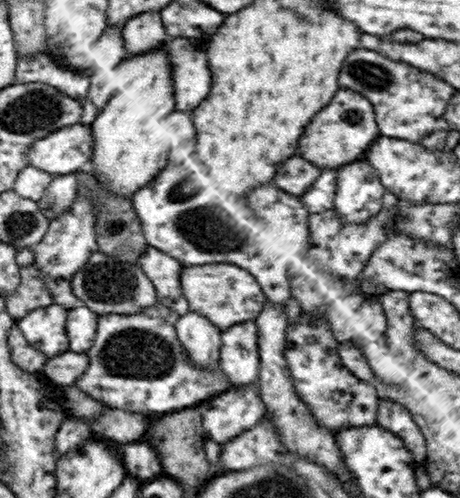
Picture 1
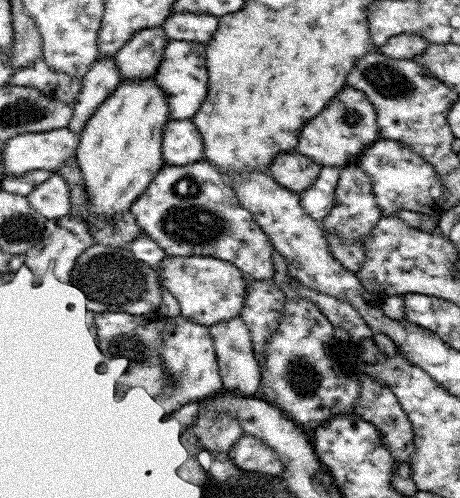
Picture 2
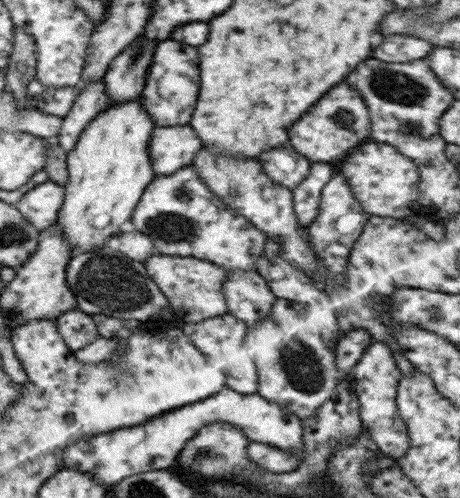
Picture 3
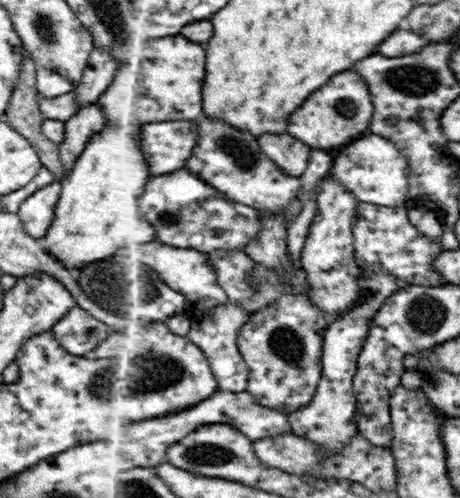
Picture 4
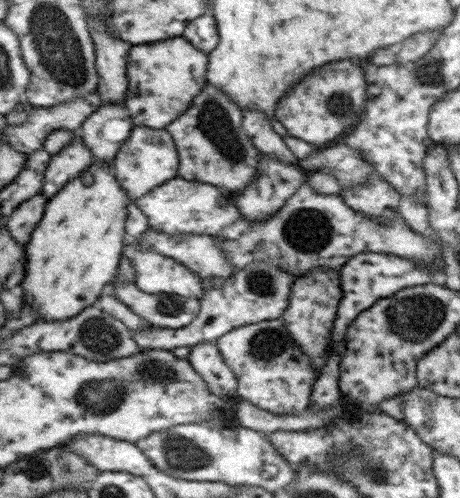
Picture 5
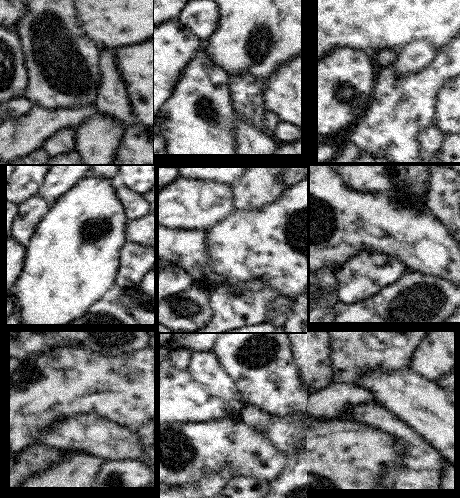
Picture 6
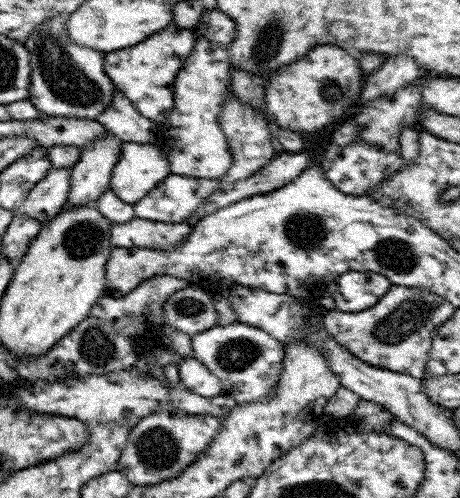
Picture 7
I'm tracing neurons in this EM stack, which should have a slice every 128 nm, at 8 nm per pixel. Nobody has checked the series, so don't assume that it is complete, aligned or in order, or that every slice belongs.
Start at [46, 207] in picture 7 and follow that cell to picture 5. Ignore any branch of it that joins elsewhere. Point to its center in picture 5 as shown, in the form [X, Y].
[66, 165]

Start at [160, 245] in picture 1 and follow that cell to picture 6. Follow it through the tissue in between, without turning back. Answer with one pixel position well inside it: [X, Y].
[187, 205]

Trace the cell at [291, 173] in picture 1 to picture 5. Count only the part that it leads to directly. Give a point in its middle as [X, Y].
[256, 125]

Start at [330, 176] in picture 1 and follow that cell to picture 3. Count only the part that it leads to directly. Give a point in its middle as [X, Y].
[306, 197]

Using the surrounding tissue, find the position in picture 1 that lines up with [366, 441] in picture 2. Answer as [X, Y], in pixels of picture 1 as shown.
[370, 445]

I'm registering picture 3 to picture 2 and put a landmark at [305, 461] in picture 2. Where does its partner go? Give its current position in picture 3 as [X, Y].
[310, 458]

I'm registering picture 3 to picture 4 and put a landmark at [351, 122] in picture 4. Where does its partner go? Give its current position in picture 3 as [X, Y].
[346, 129]

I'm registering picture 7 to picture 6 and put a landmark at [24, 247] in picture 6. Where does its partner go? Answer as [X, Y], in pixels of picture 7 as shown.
[17, 256]

